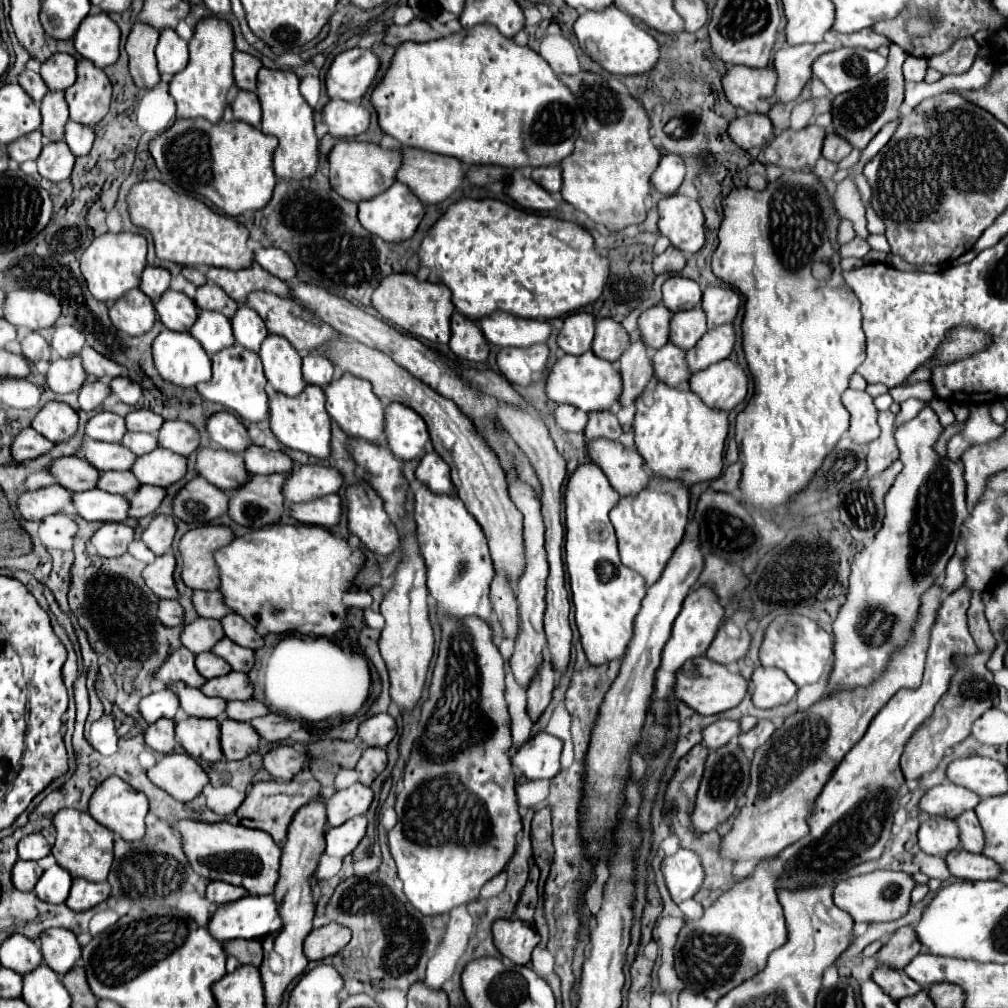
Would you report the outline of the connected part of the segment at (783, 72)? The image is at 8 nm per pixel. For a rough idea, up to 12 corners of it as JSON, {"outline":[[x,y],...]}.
{"outline":[[782,47],[774,55],[776,103],[794,101],[814,59],[836,47]]}

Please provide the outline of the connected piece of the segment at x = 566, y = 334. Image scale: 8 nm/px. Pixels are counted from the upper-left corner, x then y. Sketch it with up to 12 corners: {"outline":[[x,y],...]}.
{"outline":[[572,313],[558,347],[582,355],[594,339],[594,317]]}

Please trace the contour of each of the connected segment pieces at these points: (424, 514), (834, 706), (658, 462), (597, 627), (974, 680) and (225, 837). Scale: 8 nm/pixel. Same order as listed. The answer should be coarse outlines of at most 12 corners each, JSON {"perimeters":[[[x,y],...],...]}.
{"perimeters":[[[424,483],[414,519],[438,613],[478,615],[490,605],[494,565],[464,503]],[[944,595],[872,687],[786,717],[754,751],[720,855],[768,859],[808,835],[814,799],[900,689],[922,679]],[[654,383],[634,445],[684,485],[722,471],[728,413]],[[596,463],[564,491],[566,567],[592,665],[624,657],[646,595]],[[988,655],[956,659],[934,713],[908,739],[906,779],[934,771],[994,705]],[[176,821],[200,877],[274,891],[282,851],[266,831]]]}

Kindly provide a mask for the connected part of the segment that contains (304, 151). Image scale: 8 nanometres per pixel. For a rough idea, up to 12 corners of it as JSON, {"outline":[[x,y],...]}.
{"outline":[[258,71],[260,129],[280,179],[318,165],[312,107],[294,71]]}

